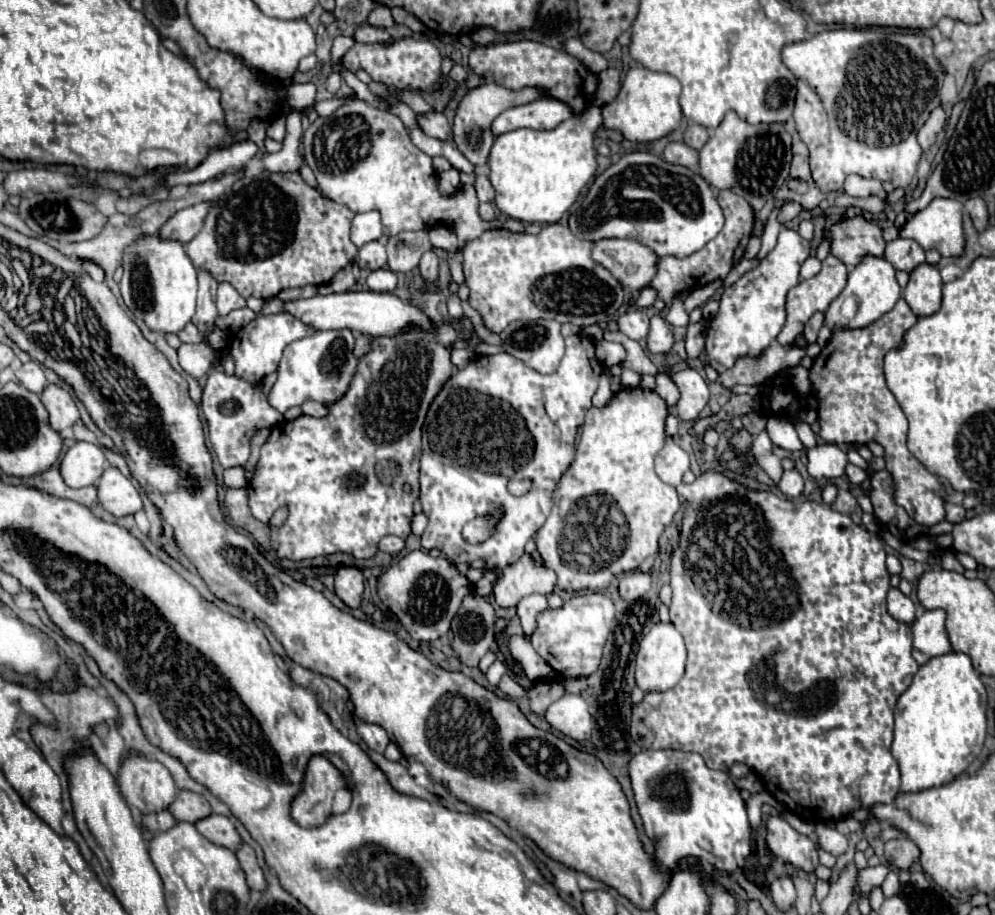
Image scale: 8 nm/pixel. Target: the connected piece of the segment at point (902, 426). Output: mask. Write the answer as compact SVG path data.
M904 297L898 299L892 311L862 329L834 329L828 345L814 359L810 369L812 395L818 399L818 435L826 443L868 443L876 441L884 447L886 471L892 475L894 501L920 525L932 527L946 517L946 489L938 475L930 473L906 447L908 421L886 387L882 363L886 353L904 343L908 329L916 325L918 317L912 313Z

